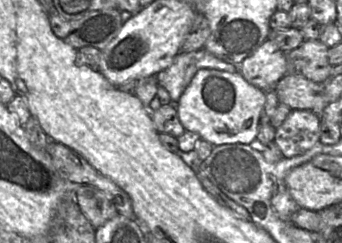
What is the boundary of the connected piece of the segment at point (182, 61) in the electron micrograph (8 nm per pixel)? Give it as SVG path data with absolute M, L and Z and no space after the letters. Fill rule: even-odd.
M204 48L193 52L180 52L172 63L155 77L157 84L163 87L175 105L194 75L201 69L213 69L228 73L239 72L238 66L220 60Z

